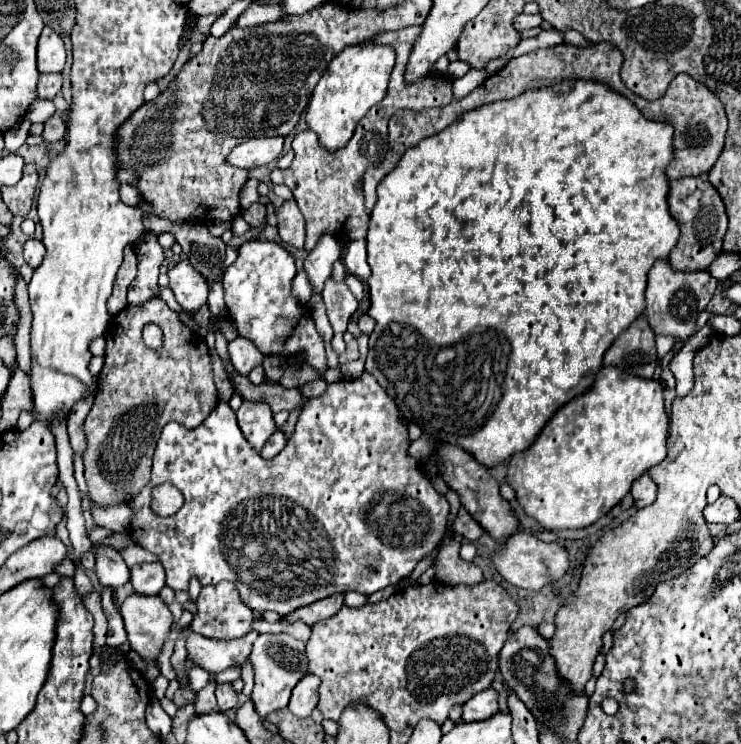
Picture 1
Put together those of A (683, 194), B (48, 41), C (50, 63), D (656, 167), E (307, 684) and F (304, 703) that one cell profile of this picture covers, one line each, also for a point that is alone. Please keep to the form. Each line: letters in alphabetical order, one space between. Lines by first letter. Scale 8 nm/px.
A
B C
D
E F

